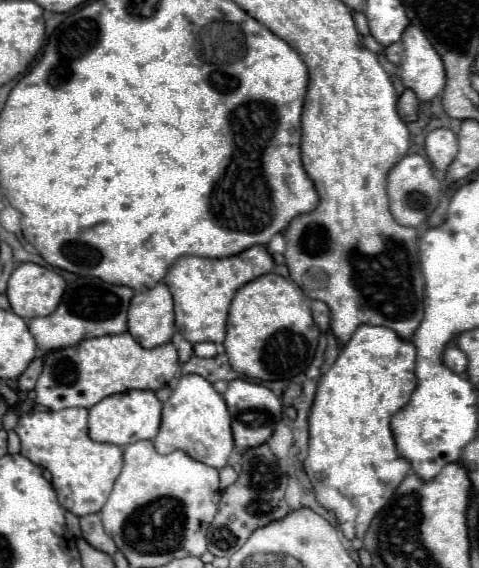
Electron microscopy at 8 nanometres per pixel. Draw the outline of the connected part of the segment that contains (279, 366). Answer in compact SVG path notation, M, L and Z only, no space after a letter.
M269 273L243 285L231 307L225 337L225 353L231 367L253 379L293 379L313 361L319 329L311 317L311 299L291 279Z

